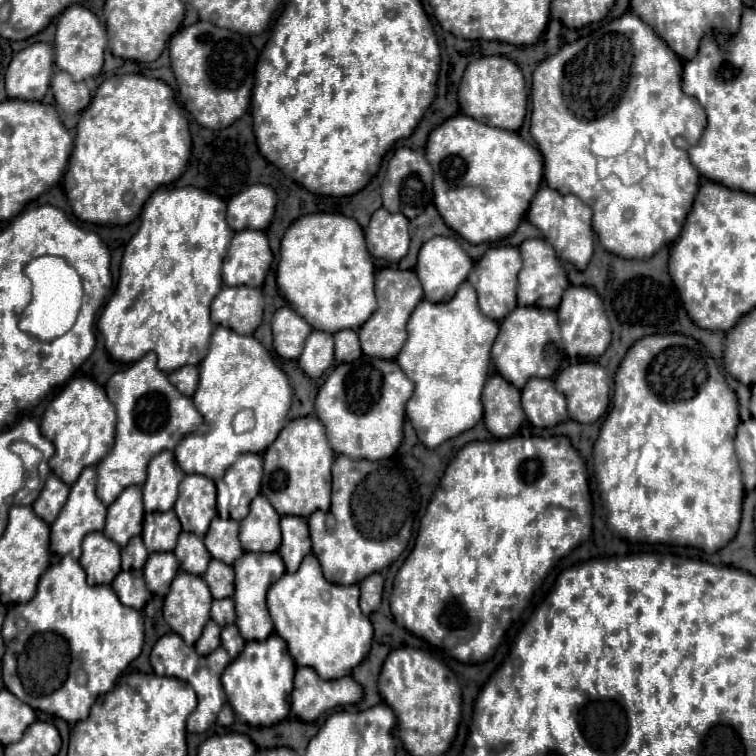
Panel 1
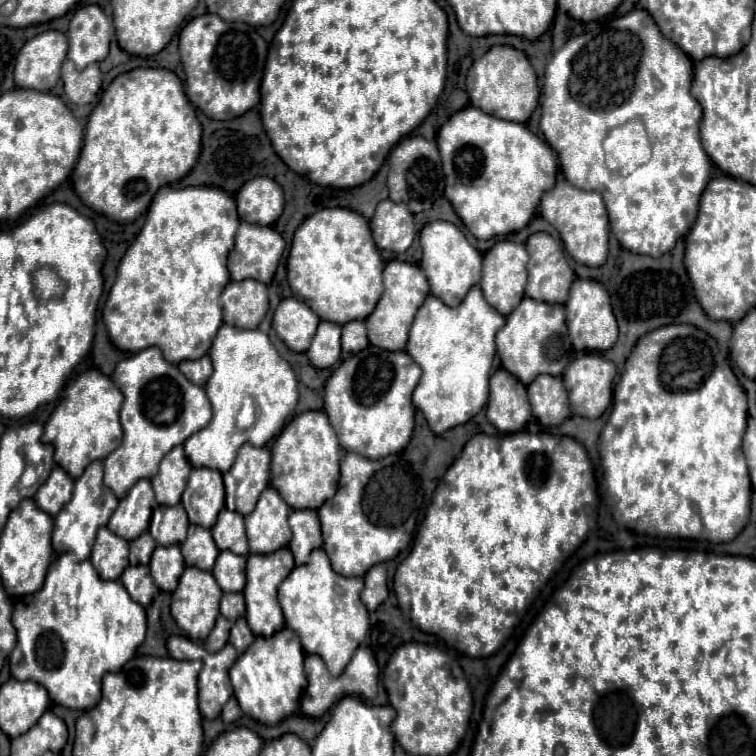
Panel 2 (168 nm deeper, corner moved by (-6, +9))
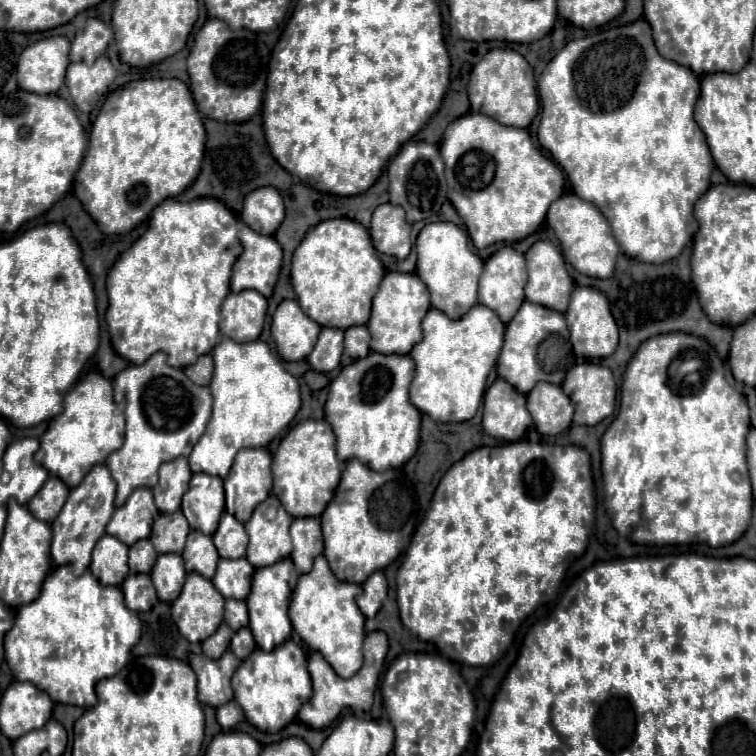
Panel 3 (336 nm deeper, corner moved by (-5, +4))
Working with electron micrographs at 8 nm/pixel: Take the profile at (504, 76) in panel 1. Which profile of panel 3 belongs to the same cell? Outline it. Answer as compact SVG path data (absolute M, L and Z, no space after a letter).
M490 49L470 73L468 97L474 113L484 113L502 125L528 127L538 113L536 81L530 63L512 49Z

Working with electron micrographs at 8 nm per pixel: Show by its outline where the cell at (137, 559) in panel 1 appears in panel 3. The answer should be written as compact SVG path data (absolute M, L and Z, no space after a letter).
M142 539L130 547L130 574L150 573L158 553L148 539Z

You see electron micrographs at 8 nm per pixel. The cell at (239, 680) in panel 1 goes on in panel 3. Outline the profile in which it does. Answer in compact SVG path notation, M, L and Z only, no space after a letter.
M292 639L270 653L256 649L234 673L234 699L244 709L246 719L260 731L276 733L298 715L298 709L312 697L312 681L308 673L306 653Z

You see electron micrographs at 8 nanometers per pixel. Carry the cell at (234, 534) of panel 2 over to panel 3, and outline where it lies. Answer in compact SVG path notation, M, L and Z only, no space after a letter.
M228 513L222 515L220 525L216 533L212 535L214 545L220 553L220 557L228 559L238 559L246 555L246 545L248 545L248 535L244 531L244 523L240 523L236 517L230 517Z

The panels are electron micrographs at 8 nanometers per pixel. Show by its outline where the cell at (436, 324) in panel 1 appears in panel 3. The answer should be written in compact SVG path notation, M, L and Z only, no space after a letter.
M474 305L460 321L450 321L442 311L430 309L422 321L424 339L414 345L410 357L416 363L416 375L410 385L410 401L418 409L442 423L462 423L476 415L486 391L486 379L496 365L502 349L506 325L484 305Z

